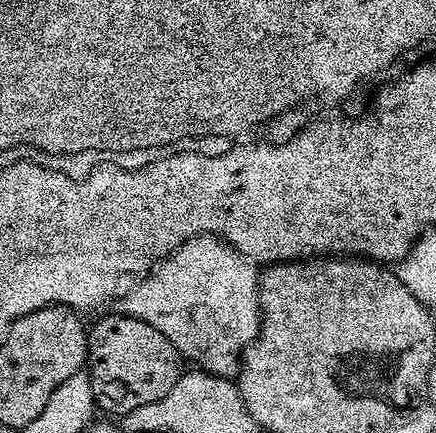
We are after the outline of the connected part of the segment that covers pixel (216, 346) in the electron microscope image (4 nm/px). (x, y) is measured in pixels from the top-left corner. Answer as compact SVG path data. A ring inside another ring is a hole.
M195 236L188 239L154 273L144 277L140 281L143 283L124 300L121 310L126 317L157 328L157 332L168 338L186 361L195 362L204 373L234 379L242 369L245 353L258 341L262 330L260 281L260 271L230 243L214 236Z

